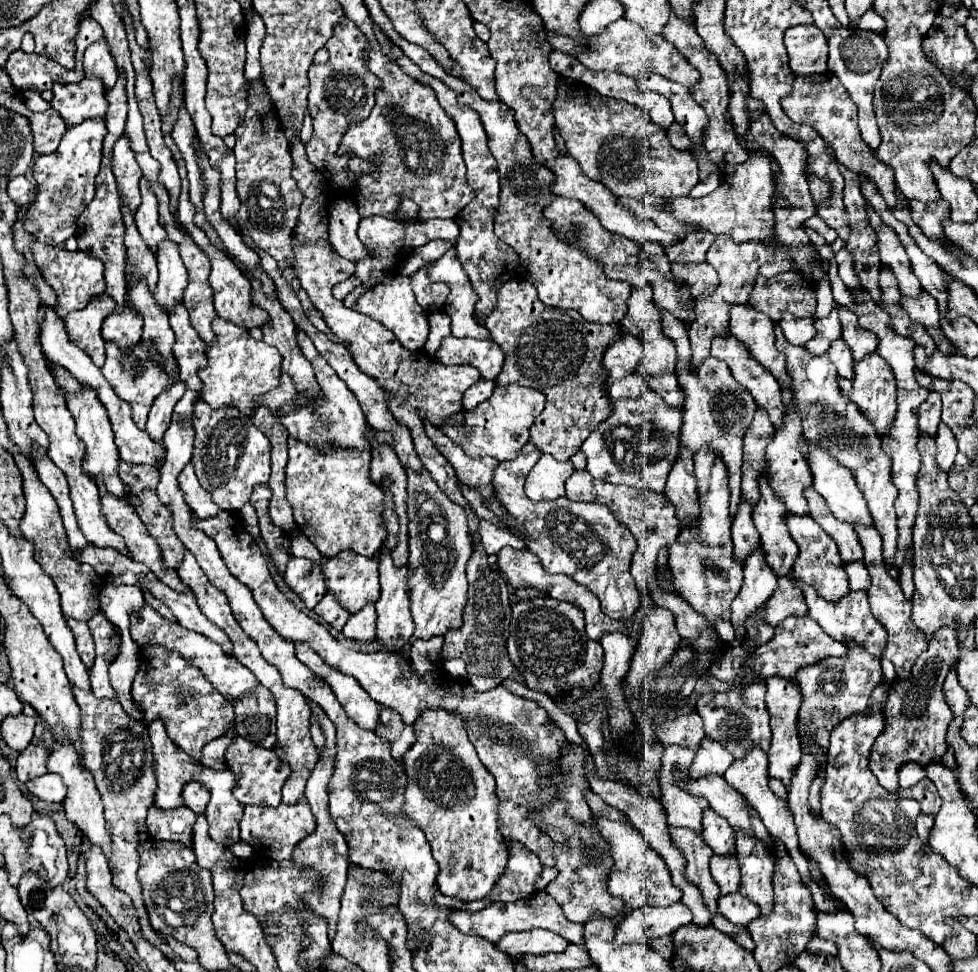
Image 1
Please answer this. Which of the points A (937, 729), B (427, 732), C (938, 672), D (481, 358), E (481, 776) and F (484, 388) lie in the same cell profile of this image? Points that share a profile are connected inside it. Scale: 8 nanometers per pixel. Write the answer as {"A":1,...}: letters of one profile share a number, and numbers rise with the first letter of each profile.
{"A":1,"B":2,"C":1,"D":3,"E":2,"F":4}

